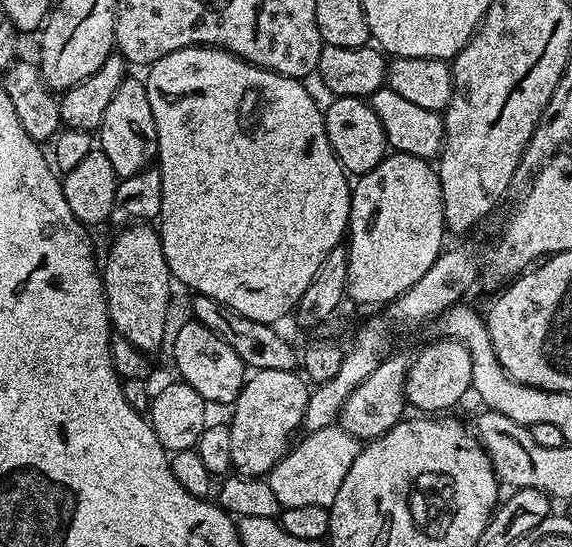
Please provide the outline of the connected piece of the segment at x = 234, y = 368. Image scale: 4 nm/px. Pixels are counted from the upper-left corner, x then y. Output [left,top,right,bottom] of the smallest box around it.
[170,321,246,405]

